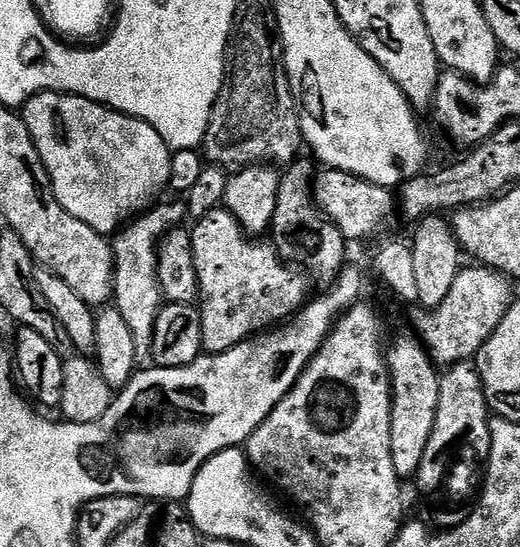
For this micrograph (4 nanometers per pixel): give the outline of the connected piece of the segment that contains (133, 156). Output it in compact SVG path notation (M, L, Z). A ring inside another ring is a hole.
M41 92L38 96L31 97L23 105L23 119L31 138L35 142L35 146L39 150L39 154L43 158L45 169L53 183L55 198L59 198L59 202L63 206L63 210L67 210L67 214L79 218L79 222L87 222L87 226L91 226L91 230L95 230L101 236L112 237L118 229L128 224L130 220L152 208L155 201L160 197L157 195L169 188L171 149L163 142L161 135L147 122L137 120L134 116L124 116L122 112L117 112L115 109L107 107L106 104L96 104L94 100L88 100L82 96L71 96L64 92Z

